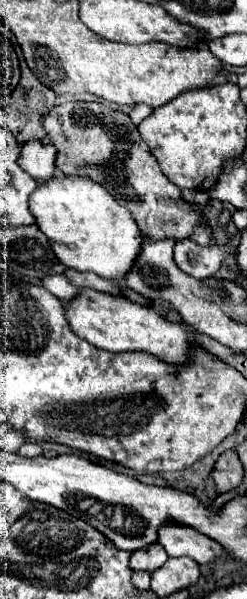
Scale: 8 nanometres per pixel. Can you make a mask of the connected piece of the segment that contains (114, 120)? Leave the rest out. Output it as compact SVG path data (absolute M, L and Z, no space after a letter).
M66 102L54 106L48 114L42 116L42 128L46 130L48 138L56 146L56 166L64 174L76 174L76 176L88 176L94 182L102 184L110 194L116 196L116 200L134 216L136 224L140 226L144 236L150 236L154 240L158 238L174 238L184 240L192 234L194 226L202 220L198 214L194 214L188 204L180 198L180 188L170 184L168 178L162 174L156 158L150 154L146 142L140 138L136 126L132 124L130 116L112 110L104 102Z

